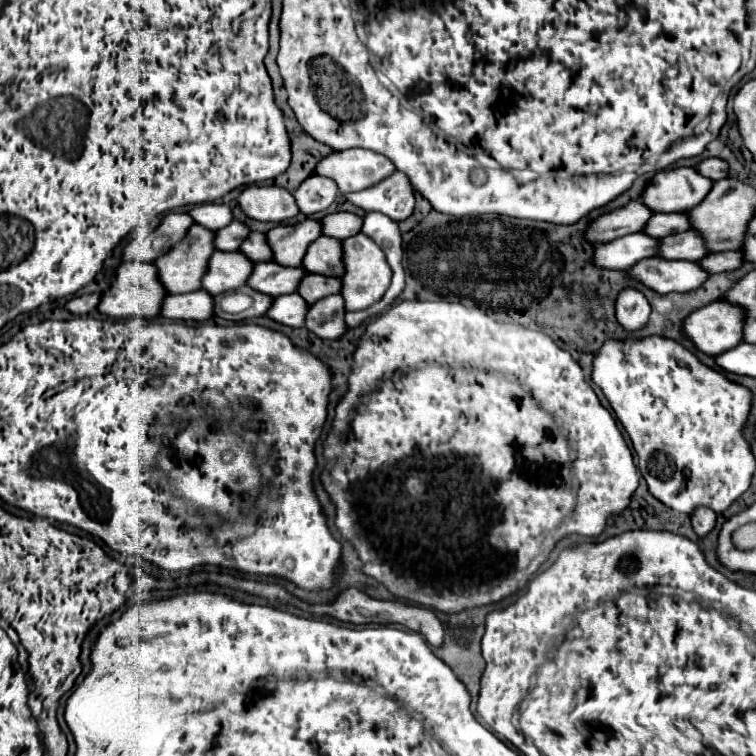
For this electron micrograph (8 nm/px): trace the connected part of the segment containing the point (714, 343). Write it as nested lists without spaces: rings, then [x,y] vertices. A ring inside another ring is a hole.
[[[717,300],[689,314],[683,322],[683,334],[707,356],[723,354],[741,342],[743,312],[729,302]]]

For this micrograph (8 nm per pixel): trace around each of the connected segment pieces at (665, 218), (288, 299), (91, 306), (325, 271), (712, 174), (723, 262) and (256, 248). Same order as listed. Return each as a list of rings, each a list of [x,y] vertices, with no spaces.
[[[681,212],[653,214],[643,228],[643,232],[651,238],[665,238],[669,234],[677,234],[677,232],[685,232],[685,230],[689,230],[689,222],[685,222],[685,214],[681,214]]]
[[[285,294],[273,298],[273,306],[267,310],[267,316],[283,326],[301,328],[305,322],[305,308],[309,308],[309,304],[299,294]]]
[[[85,294],[85,296],[71,298],[71,300],[65,304],[65,308],[67,308],[71,314],[79,316],[79,314],[87,314],[87,312],[95,310],[95,308],[97,308],[97,302],[99,302],[99,294]]]
[[[317,238],[303,258],[303,268],[311,274],[321,276],[335,276],[339,278],[343,274],[343,262],[341,262],[341,242],[335,238]]]
[[[707,158],[699,166],[695,166],[695,170],[701,176],[711,178],[713,182],[717,182],[721,178],[727,178],[727,166],[725,166],[725,162],[721,162],[721,158]]]
[[[735,250],[729,254],[709,254],[709,256],[701,258],[697,264],[709,274],[717,274],[717,272],[727,272],[727,270],[739,268],[743,264],[743,258],[741,258],[741,252]]]
[[[249,232],[249,236],[243,240],[239,252],[243,252],[253,264],[271,260],[269,246],[265,246],[265,234],[261,234],[261,232]]]

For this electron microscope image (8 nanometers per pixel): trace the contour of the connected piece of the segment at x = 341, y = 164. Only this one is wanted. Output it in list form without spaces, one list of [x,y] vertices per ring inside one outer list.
[[[351,148],[351,150],[341,150],[341,152],[331,152],[327,158],[321,158],[313,170],[319,176],[335,180],[339,186],[341,194],[365,190],[373,184],[377,184],[381,178],[387,178],[389,174],[395,172],[395,166],[381,154],[373,154],[371,150],[361,150],[361,148]]]

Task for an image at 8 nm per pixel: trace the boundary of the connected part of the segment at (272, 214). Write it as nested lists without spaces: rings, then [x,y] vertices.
[[[247,186],[237,204],[245,216],[259,222],[283,222],[299,214],[293,194],[277,186]]]

